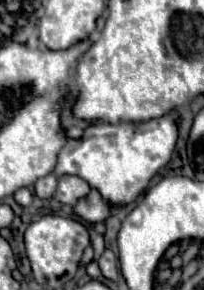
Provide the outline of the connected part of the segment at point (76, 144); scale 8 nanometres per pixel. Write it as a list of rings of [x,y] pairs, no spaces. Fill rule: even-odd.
[[[177,113],[151,119],[145,123],[95,123],[85,129],[81,139],[69,139],[59,151],[57,175],[69,173],[85,179],[97,189],[103,201],[117,209],[125,207],[149,187],[151,179],[163,169],[177,141]]]

